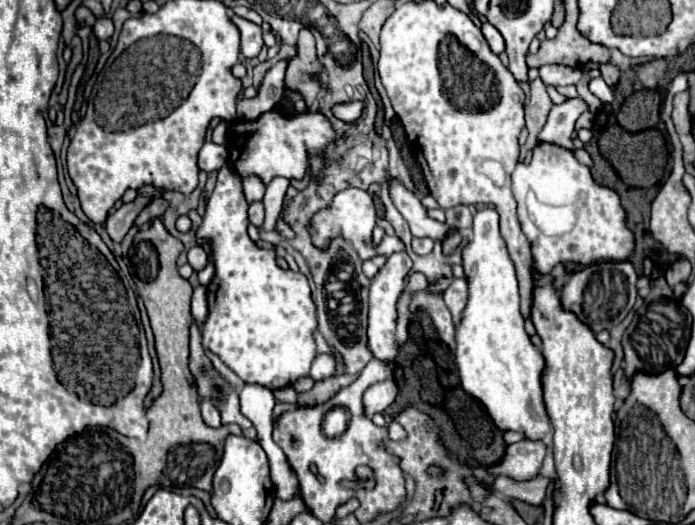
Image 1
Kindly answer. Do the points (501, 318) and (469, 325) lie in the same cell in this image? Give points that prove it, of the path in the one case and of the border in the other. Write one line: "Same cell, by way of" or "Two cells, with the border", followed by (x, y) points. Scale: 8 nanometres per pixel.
Same cell, by way of (490, 313)

